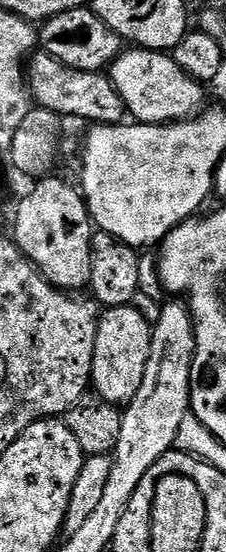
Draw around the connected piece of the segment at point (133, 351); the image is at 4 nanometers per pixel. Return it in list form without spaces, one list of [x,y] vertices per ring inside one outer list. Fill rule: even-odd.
[[[133,304],[108,307],[97,323],[91,386],[96,397],[118,408],[132,402],[139,392],[139,384],[143,384],[143,372],[147,372],[147,360],[151,356],[153,322],[145,319],[144,312],[135,307]]]

